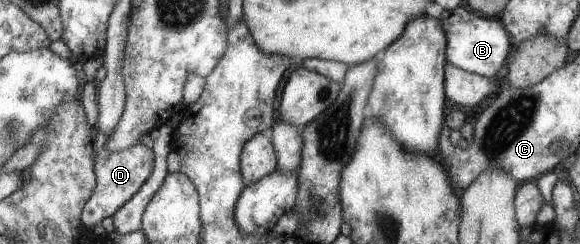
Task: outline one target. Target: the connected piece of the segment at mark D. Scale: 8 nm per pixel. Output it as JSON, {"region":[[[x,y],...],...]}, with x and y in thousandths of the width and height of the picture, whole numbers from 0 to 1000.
{"region":[[[245,586],[221,602],[210,623],[193,623],[179,602],[169,615],[162,652],[167,750],[160,795],[141,865],[143,934],[174,918],[181,889],[191,889],[210,840],[216,840],[236,779],[255,738],[266,672],[266,619]]]}

